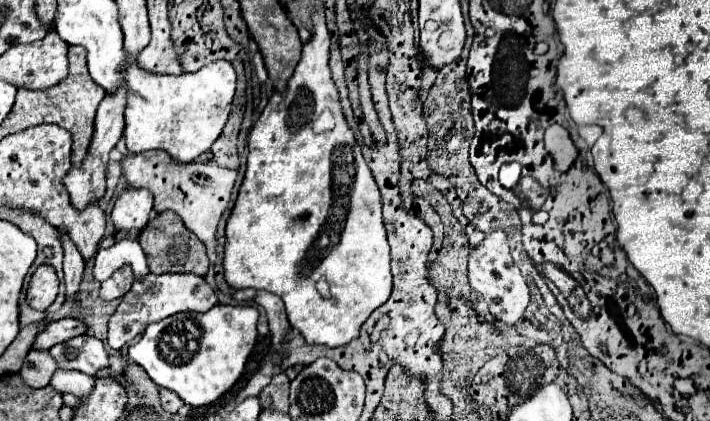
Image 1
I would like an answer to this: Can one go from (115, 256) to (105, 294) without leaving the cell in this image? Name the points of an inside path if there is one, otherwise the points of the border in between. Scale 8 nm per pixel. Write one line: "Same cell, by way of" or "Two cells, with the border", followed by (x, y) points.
Two cells, with the border (101, 283), (125, 265), (130, 266), (132, 269), (133, 281)

